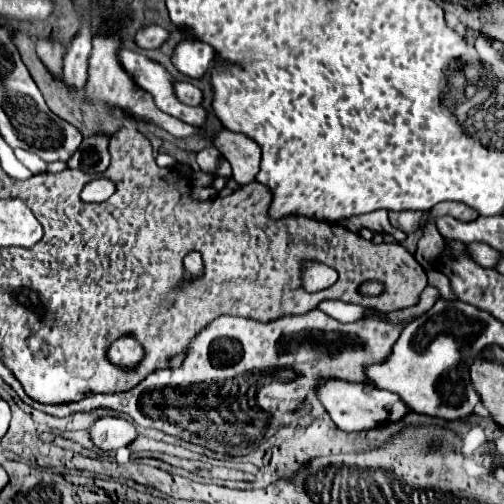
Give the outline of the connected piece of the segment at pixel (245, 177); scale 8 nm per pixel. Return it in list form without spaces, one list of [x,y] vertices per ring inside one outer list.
[[[221,129],[221,133],[215,137],[215,147],[231,163],[233,179],[237,181],[237,185],[243,187],[255,181],[261,161],[257,143],[253,143],[245,135],[235,135],[227,129]]]

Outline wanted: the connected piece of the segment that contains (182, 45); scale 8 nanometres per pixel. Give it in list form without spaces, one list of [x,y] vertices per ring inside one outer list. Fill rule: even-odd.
[[[181,39],[171,55],[175,69],[191,79],[201,79],[207,73],[209,63],[213,59],[215,59],[215,51],[211,45],[191,39]]]

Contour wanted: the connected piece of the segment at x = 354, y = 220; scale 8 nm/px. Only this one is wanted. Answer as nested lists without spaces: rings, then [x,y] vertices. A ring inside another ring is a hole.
[[[371,211],[371,213],[365,213],[365,215],[355,215],[355,217],[347,217],[347,219],[341,219],[339,221],[345,229],[353,231],[353,233],[359,233],[361,229],[369,229],[373,233],[389,233],[393,235],[395,241],[403,243],[405,241],[405,233],[391,227],[389,219],[387,219],[387,211]]]

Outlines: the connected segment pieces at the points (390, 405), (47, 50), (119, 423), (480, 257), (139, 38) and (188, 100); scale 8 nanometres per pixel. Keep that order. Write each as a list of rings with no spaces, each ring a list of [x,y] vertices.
[[[323,379],[323,383],[319,385],[317,391],[319,401],[325,405],[327,413],[331,415],[333,423],[341,429],[341,431],[369,431],[377,425],[383,423],[393,423],[393,421],[401,421],[407,413],[411,413],[411,409],[401,401],[399,395],[377,389],[373,385],[361,385],[361,383],[343,383],[339,379]]]
[[[39,39],[39,43],[35,45],[37,57],[41,59],[41,63],[47,67],[47,71],[55,77],[55,79],[63,79],[63,57],[65,57],[65,45],[59,41],[51,41],[51,39]]]
[[[105,417],[93,423],[91,439],[101,451],[117,451],[119,447],[131,445],[137,439],[137,431],[125,419]]]
[[[469,243],[465,249],[469,257],[481,267],[495,267],[495,263],[501,257],[497,251],[493,251],[489,245],[483,245],[483,243]]]
[[[157,25],[145,27],[135,35],[135,43],[141,49],[157,49],[165,39],[167,31]]]
[[[175,81],[174,90],[178,99],[185,105],[199,105],[203,99],[203,93],[193,83],[187,81]]]

